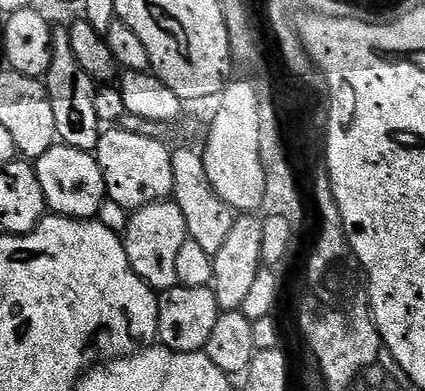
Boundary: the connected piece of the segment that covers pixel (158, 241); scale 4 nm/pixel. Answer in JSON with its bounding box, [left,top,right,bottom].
[123,199,188,291]

